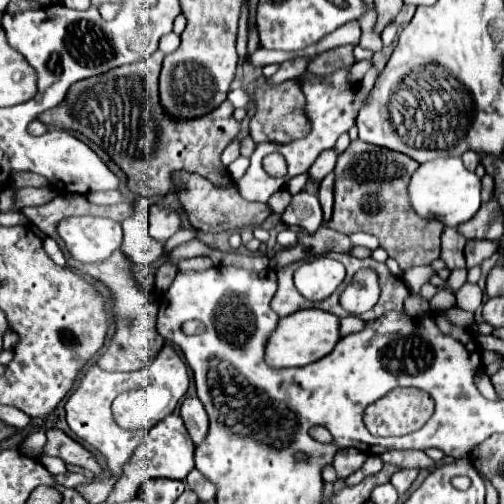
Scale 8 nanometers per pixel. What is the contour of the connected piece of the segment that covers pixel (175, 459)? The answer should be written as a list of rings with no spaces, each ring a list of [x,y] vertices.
[[[170,414],[164,420],[160,420],[150,432],[148,432],[150,440],[144,442],[134,456],[130,458],[130,462],[124,466],[124,474],[118,480],[118,484],[114,486],[108,502],[124,502],[124,500],[132,500],[138,492],[138,488],[152,478],[174,478],[174,480],[184,480],[188,476],[188,472],[194,468],[194,444],[184,428],[184,422],[178,414]]]

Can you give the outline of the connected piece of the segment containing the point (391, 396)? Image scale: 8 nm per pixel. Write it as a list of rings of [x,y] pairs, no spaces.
[[[394,388],[364,410],[364,424],[374,436],[416,432],[434,412],[434,400],[418,388]]]

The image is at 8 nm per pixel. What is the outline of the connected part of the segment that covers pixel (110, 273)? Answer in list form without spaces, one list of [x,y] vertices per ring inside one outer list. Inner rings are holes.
[[[68,252],[66,256],[68,256],[70,268],[102,280],[114,292],[114,298],[116,298],[116,334],[110,348],[98,358],[98,366],[108,372],[130,372],[130,370],[146,368],[152,362],[152,356],[158,354],[164,346],[164,338],[156,332],[158,304],[150,300],[144,292],[140,292],[132,272],[128,270],[128,260],[124,258],[124,254],[114,252],[108,260],[98,264],[78,264],[78,260],[72,258]]]

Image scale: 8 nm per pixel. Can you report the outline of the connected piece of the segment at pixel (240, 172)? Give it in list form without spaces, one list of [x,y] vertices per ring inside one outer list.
[[[240,156],[227,167],[227,170],[233,181],[238,180],[245,174],[246,170],[248,169],[249,163],[250,161],[248,158]]]

